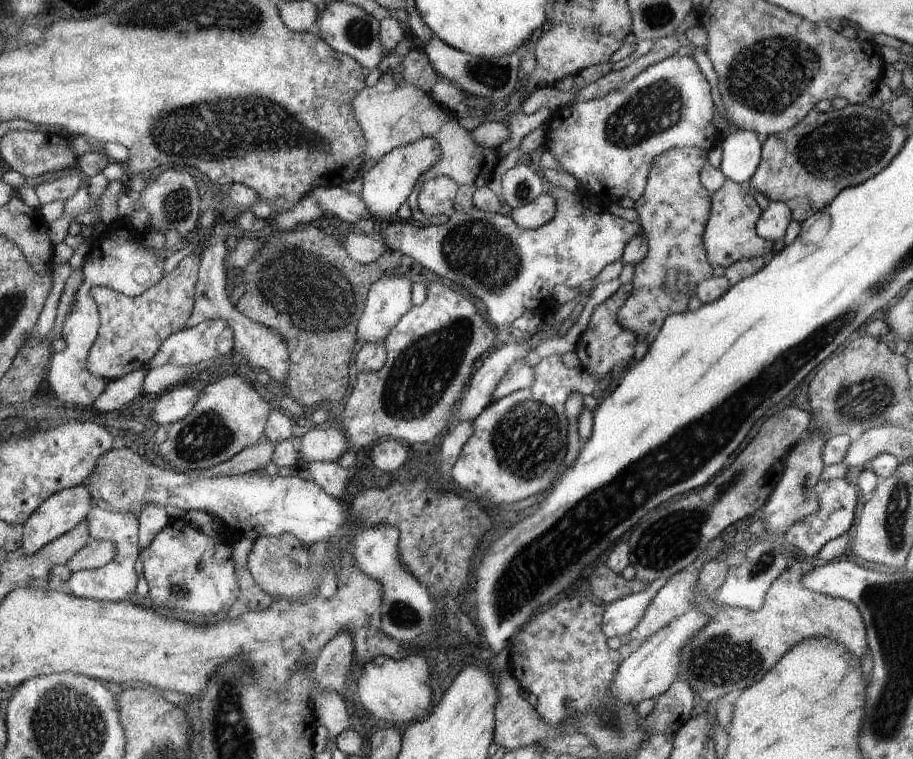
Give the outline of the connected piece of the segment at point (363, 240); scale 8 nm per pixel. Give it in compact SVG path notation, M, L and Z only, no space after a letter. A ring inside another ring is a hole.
M352 232L345 238L344 250L352 260L368 264L378 260L384 252L388 252L390 246L386 246L384 238L380 236L373 237L366 233Z

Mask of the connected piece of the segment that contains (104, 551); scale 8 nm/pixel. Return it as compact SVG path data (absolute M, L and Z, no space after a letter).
M90 540L65 565L72 573L86 569L97 569L108 564L115 556L114 544Z

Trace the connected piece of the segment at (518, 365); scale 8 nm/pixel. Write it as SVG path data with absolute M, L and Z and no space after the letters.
M524 358L512 362L512 366L508 368L508 372L500 378L500 382L496 385L492 398L490 398L491 402L496 402L500 398L504 398L513 392L518 392L518 390L522 390L523 388L534 386L534 382L536 382L534 367L526 364Z

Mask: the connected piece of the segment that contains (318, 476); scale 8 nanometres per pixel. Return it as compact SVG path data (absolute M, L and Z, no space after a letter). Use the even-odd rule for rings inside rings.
M312 461L302 467L308 478L323 488L331 497L340 501L348 483L348 470L340 467L337 462L322 463Z

